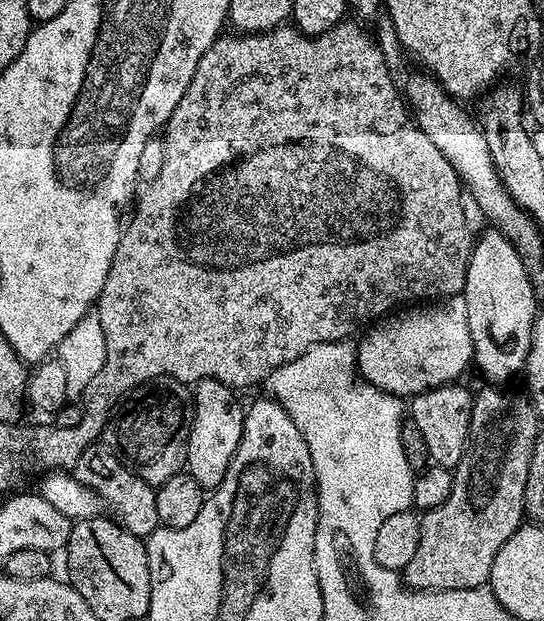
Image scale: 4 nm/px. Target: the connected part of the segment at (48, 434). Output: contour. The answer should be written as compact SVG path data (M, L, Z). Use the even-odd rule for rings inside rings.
M343 22L336 25L332 30L328 30L319 36L308 36L305 32L298 31L293 26L279 26L271 28L269 32L256 32L253 34L233 34L234 36L219 35L217 40L212 42L212 46L200 58L200 66L196 66L196 74L192 74L192 82L188 82L188 90L184 90L184 98L172 110L164 125L164 139L162 140L164 148L164 164L156 178L148 184L147 192L138 200L138 209L134 212L134 217L122 229L122 237L118 239L116 254L112 258L112 266L108 270L108 278L104 278L102 293L99 294L96 301L96 315L100 318L100 326L104 334L104 366L96 378L87 386L84 393L84 407L82 408L82 420L76 422L76 426L71 428L60 428L49 426L50 428L38 428L34 432L34 456L38 459L38 464L42 470L72 470L76 462L80 462L80 454L88 450L90 444L99 443L102 431L111 423L116 409L133 393L134 389L141 388L147 382L146 380L158 380L161 376L171 376L174 380L179 380L182 384L193 386L200 380L218 380L221 384L226 384L229 388L241 390L241 388L250 388L253 384L265 381L276 369L300 358L312 346L324 344L326 342L336 342L337 340L350 340L355 334L361 333L367 326L373 325L379 318L409 305L411 302L434 302L439 298L449 298L465 293L466 275L470 265L470 254L472 251L472 239L470 232L466 229L466 208L462 205L462 196L464 200L464 185L458 178L458 171L432 146L428 137L418 129L418 125L413 123L408 115L407 105L404 103L403 93L394 85L394 80L390 77L390 68L386 65L386 56L380 49L374 45L374 40L368 33L362 32L358 24Z

